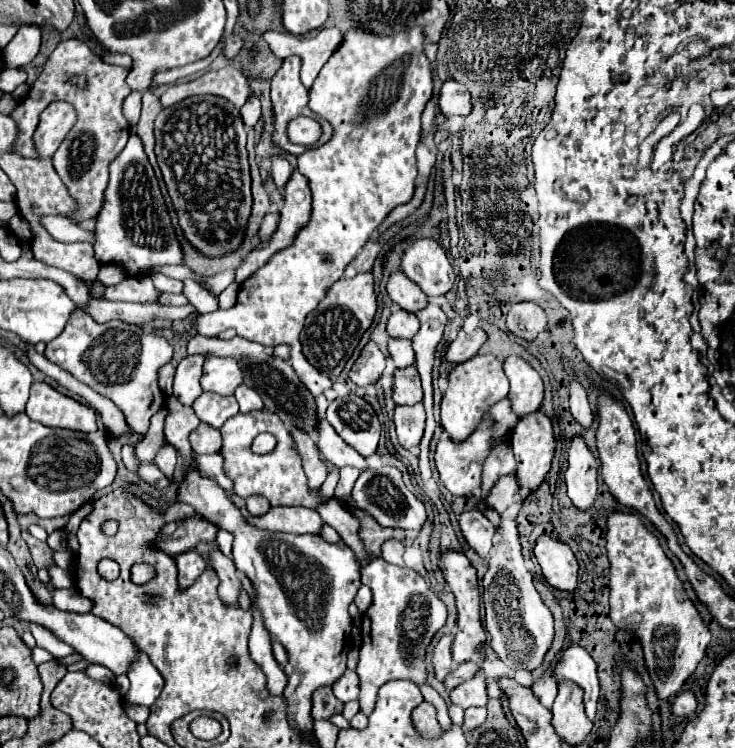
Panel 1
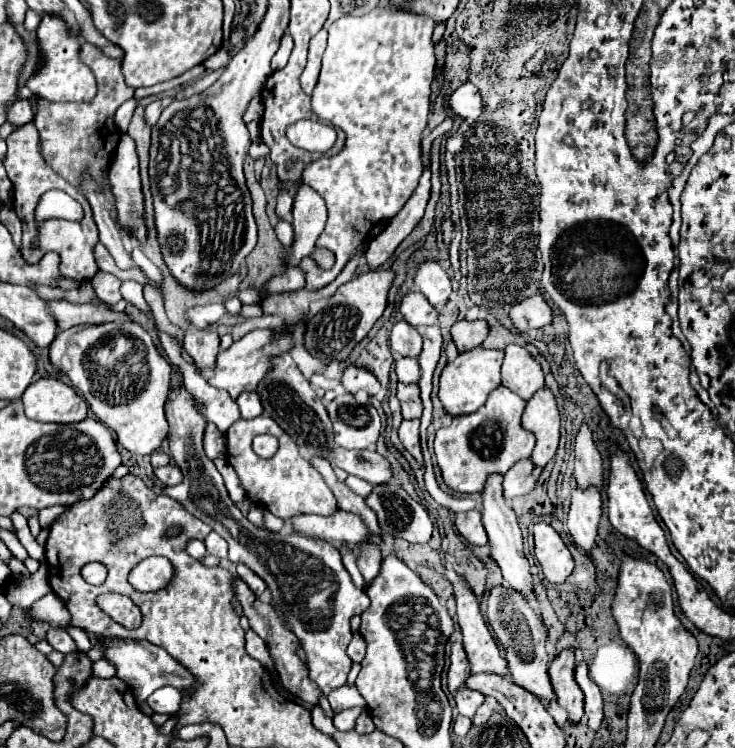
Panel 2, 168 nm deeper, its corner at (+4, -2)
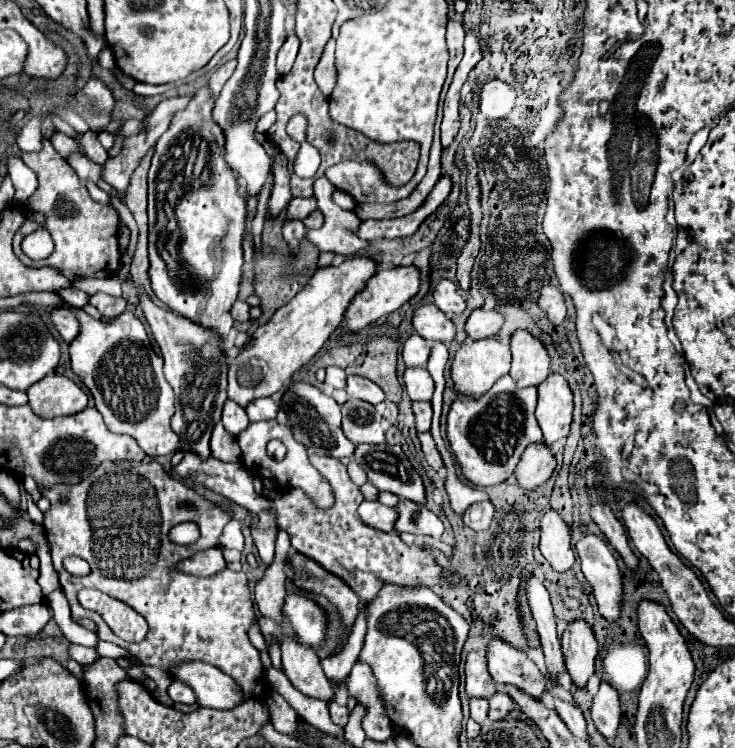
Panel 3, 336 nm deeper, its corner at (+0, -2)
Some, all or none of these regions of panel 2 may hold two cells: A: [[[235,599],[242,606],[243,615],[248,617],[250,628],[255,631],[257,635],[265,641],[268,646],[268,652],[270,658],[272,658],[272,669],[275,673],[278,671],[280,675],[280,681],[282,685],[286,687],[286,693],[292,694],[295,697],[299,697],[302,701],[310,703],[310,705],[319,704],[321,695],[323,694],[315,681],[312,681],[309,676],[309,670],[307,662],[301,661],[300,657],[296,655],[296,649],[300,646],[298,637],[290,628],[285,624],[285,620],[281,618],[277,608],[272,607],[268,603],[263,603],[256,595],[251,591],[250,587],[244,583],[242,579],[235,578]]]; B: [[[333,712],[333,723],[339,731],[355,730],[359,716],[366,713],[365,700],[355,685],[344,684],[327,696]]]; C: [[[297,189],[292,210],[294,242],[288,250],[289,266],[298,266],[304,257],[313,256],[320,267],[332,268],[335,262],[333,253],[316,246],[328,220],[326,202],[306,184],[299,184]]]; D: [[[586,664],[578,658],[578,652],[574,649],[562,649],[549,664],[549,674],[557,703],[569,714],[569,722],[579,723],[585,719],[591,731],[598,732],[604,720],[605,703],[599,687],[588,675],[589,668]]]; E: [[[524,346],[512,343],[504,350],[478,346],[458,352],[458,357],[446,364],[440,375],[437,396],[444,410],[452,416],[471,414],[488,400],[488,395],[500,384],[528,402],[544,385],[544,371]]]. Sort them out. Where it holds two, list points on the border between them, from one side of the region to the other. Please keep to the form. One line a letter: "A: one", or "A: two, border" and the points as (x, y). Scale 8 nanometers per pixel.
A: one
B: two, border (363, 705), (351, 706), (333, 714)
C: one
D: two, border (578, 658), (574, 670), (574, 678), (584, 696), (584, 718)
E: two, border (504, 350), (504, 356), (500, 365), (501, 383)

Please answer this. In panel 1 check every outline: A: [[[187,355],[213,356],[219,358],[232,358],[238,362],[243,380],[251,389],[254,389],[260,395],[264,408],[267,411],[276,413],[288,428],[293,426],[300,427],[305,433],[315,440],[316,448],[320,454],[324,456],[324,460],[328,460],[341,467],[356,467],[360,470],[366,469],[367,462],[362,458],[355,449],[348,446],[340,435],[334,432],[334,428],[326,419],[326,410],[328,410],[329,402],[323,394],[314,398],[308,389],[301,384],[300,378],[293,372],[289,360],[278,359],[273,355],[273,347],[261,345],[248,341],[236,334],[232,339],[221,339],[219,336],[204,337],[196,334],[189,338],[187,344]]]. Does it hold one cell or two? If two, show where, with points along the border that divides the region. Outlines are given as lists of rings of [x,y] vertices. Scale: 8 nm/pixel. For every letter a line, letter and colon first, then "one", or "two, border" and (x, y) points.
A: two, border (315, 398), (315, 418), (314, 438)

